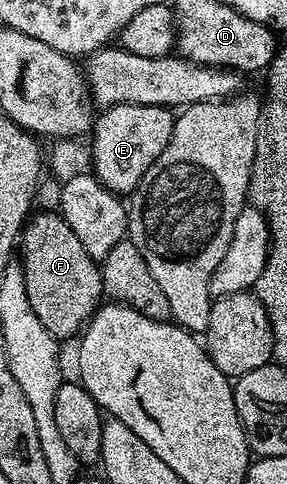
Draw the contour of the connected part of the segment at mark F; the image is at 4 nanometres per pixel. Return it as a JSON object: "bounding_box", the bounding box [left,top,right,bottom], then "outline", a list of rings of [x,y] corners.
{"bounding_box":[20,211,104,339],"outline":[[[38,211],[27,220],[20,234],[20,257],[21,253],[24,288],[36,319],[55,339],[77,338],[104,301],[99,262],[84,251],[72,227],[54,211]]]}

